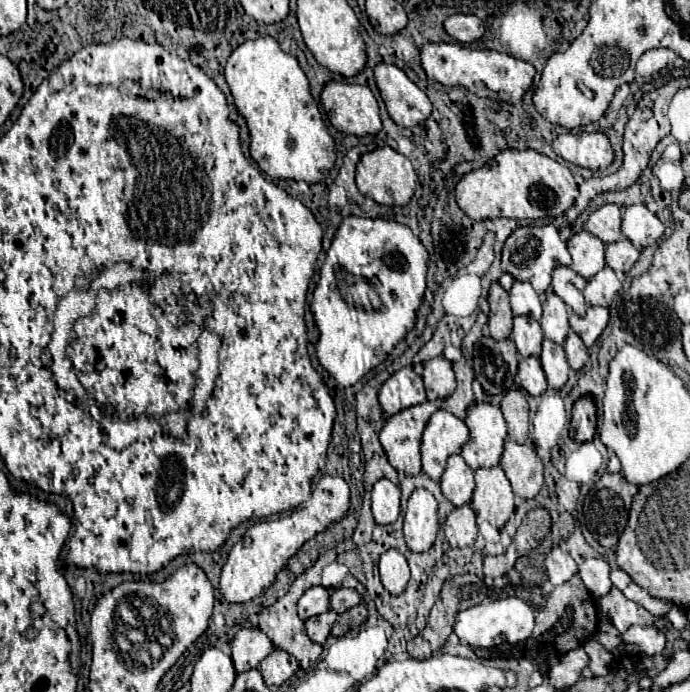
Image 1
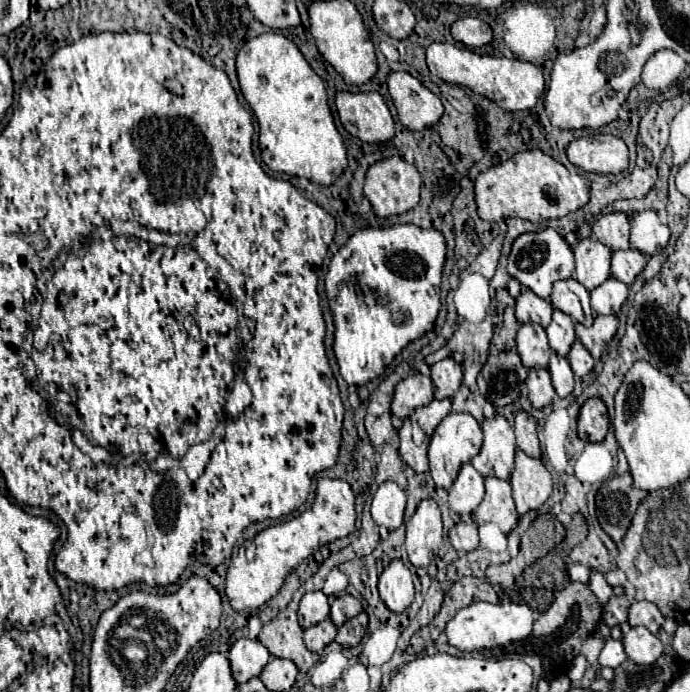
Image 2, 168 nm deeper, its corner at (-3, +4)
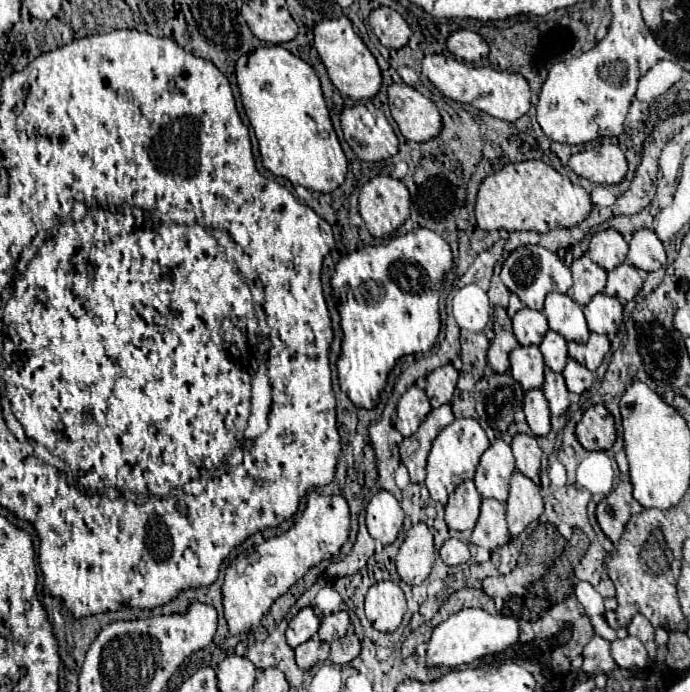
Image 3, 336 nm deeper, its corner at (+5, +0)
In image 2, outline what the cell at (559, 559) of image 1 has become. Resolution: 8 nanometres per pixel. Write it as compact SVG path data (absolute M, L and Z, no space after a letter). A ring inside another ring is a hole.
M567 561L567 573L569 573L571 581L581 581L581 583L589 581L589 569L585 565L581 565L581 563Z

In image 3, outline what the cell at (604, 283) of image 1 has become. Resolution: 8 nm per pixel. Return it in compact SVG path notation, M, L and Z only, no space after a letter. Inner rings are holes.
M599 293L583 309L591 331L603 335L615 335L623 323L623 307L617 297Z

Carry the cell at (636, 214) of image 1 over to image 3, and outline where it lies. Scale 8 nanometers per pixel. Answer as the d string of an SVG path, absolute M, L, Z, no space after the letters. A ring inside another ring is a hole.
M639 229L631 241L629 241L629 253L627 261L641 271L657 271L661 265L665 265L665 249L655 231Z

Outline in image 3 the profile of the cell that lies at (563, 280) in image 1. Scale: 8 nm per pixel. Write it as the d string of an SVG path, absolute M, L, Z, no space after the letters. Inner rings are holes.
M549 293L545 299L543 313L549 319L549 329L561 333L567 341L589 339L589 329L587 329L583 309L569 295Z

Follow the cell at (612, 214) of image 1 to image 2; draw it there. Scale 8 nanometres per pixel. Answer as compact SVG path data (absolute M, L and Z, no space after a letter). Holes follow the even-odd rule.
M607 213L593 223L593 235L609 249L629 249L629 221L625 213Z

